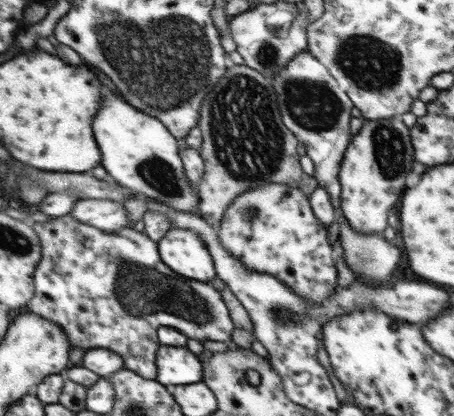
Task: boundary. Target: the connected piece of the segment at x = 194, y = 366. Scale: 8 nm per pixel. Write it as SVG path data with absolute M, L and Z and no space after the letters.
M161 345L157 355L157 380L169 387L202 381L203 366L199 356L186 346Z

